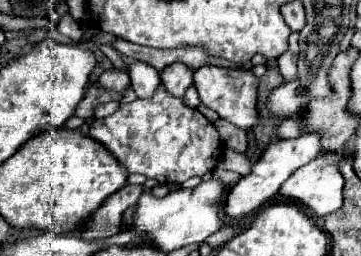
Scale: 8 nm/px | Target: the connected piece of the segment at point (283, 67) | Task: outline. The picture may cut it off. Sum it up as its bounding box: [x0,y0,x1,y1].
[278,32,298,78]

